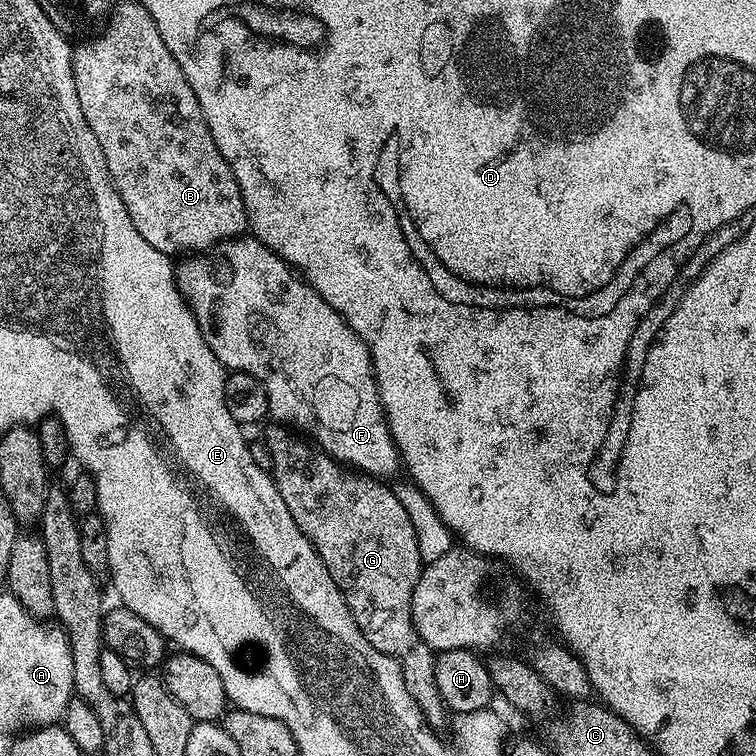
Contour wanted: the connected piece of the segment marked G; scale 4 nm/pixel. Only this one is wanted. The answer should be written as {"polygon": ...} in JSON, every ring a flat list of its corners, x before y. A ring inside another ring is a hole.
{"polygon":[[272,427,276,428,269,430,266,445,272,459,270,471,282,494,282,502,286,502,290,514,294,514,294,522,298,522,298,530,302,530,302,534,314,546,318,558,322,558,326,570,330,570,330,578,334,578,338,590,342,590,342,598,354,622,358,622,358,630,362,630,366,642,370,642,374,650,382,650,382,654,400,663,406,690,410,690,425,721,433,729,440,730,444,724,446,709,444,699,438,692,438,682,434,682,437,653,430,646,426,646,426,642,422,642,412,617,414,586,418,586,422,557,414,526,410,523,410,514,406,514,402,502,398,502,395,491,384,485,387,483,349,470,333,456,315,446,309,446,287,427]]}

